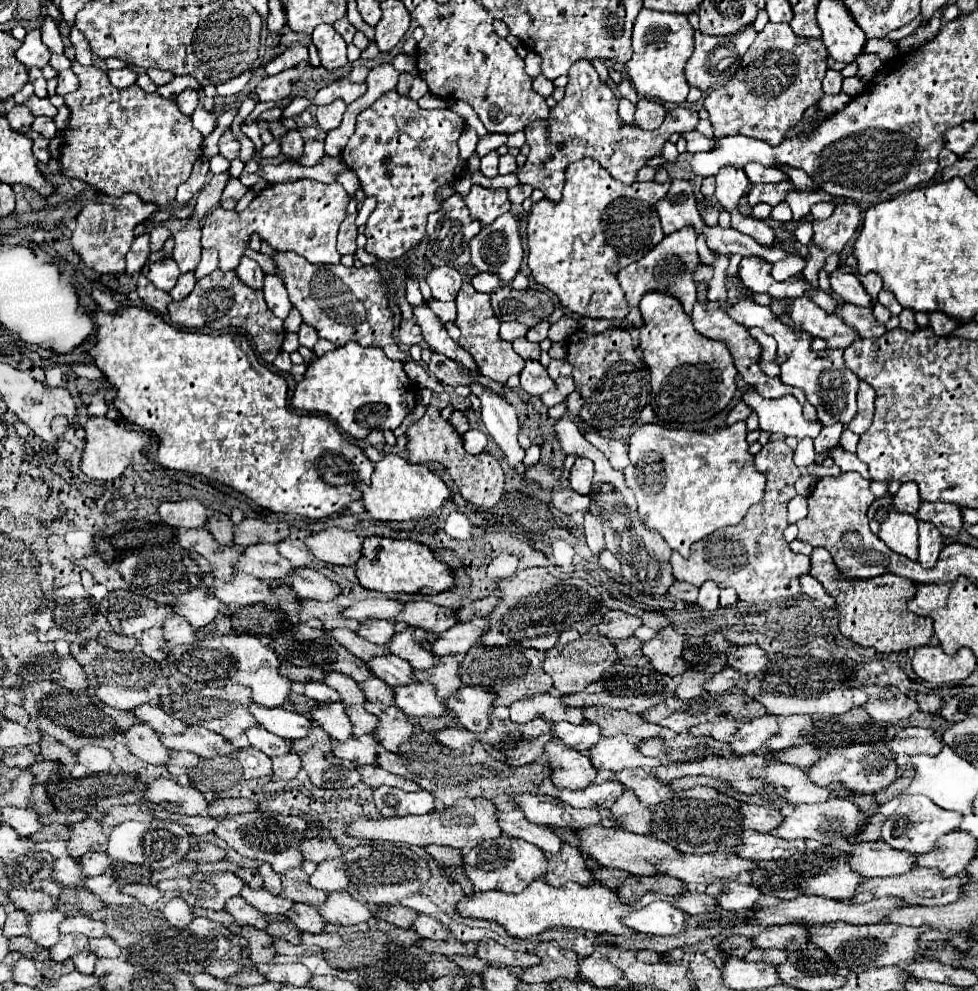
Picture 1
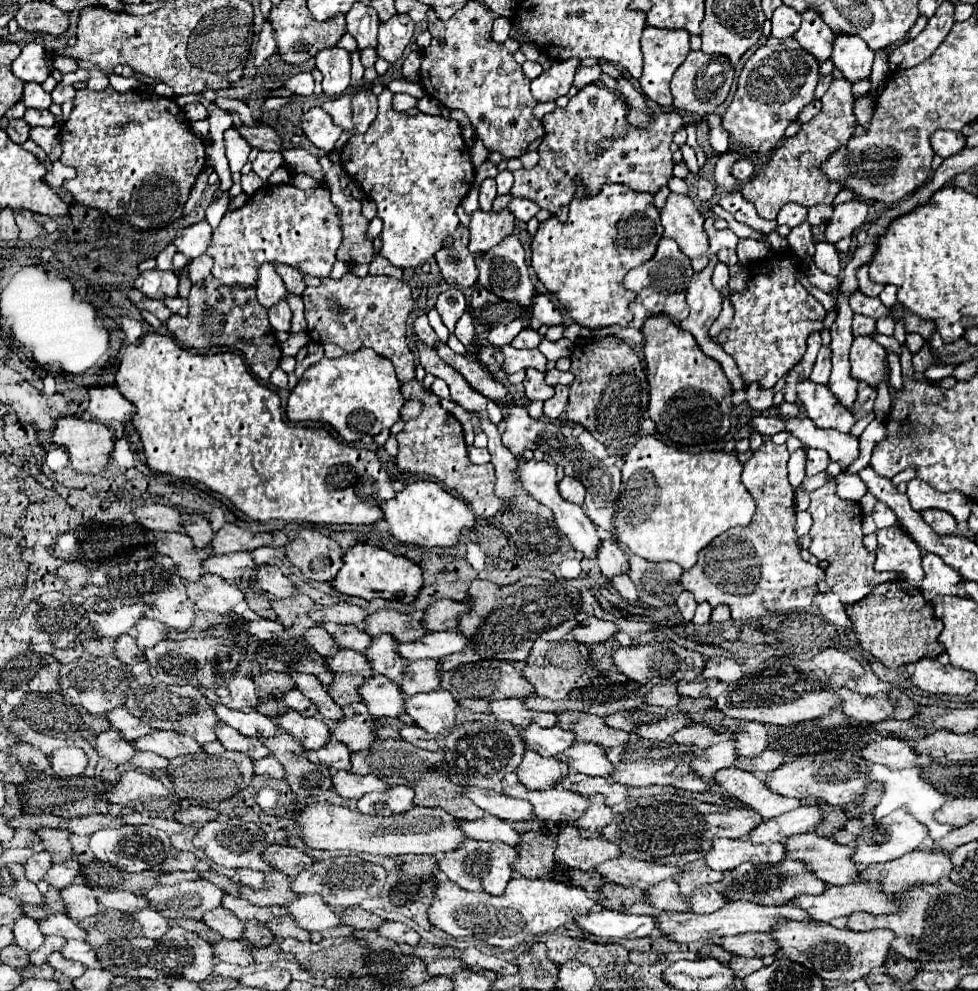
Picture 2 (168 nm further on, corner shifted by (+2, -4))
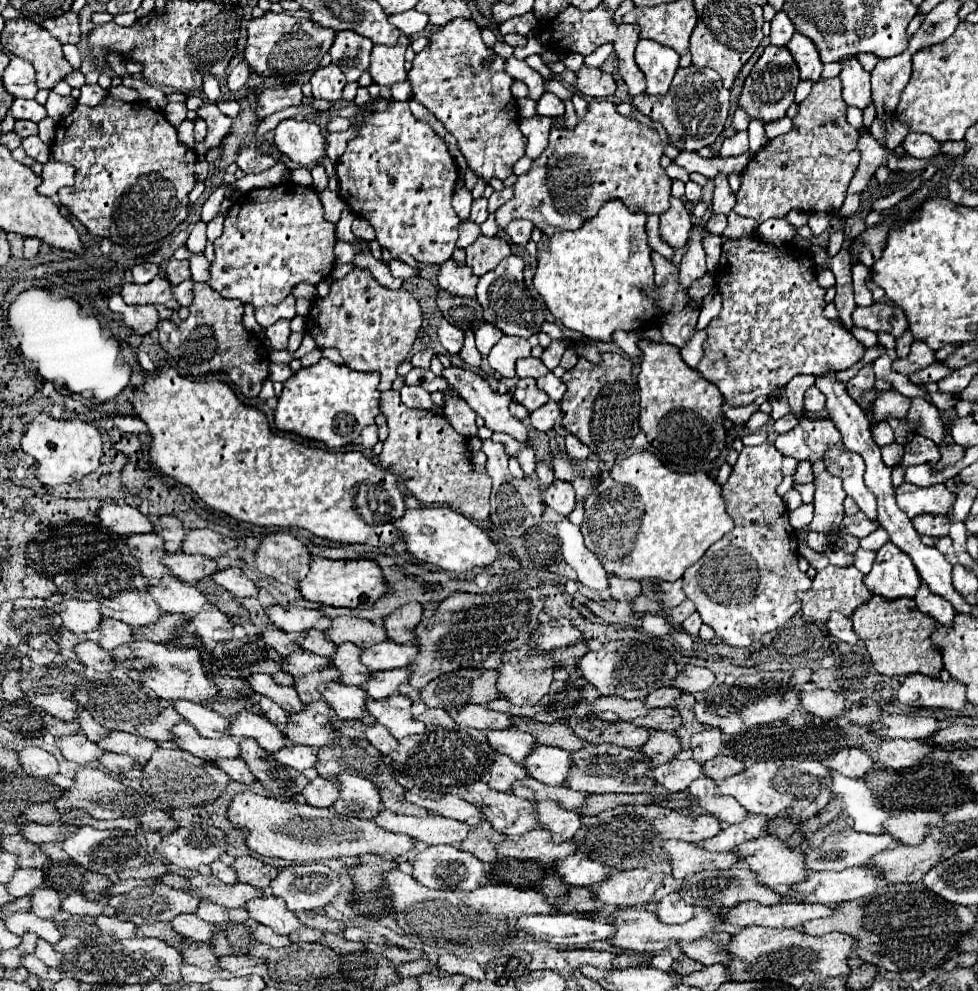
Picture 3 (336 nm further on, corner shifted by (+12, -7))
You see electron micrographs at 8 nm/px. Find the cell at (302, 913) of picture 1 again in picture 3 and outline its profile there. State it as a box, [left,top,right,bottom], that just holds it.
[252,924,290,948]

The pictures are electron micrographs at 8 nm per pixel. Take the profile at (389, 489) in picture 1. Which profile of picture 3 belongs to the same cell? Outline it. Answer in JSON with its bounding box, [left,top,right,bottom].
[394,506,498,574]

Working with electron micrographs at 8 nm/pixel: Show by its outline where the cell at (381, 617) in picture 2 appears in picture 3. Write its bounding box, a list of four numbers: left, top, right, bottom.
[326,616,386,648]

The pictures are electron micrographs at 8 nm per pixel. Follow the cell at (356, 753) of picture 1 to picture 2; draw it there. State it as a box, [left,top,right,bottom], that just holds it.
[306,739,352,771]

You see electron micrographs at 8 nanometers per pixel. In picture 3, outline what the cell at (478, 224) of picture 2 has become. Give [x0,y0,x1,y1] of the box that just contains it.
[466,236,510,276]

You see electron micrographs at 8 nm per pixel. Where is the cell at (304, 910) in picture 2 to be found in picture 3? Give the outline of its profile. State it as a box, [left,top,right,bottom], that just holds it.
[246,896,302,934]

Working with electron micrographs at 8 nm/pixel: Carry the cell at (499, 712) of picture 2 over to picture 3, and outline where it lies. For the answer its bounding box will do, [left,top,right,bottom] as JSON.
[452,704,512,730]

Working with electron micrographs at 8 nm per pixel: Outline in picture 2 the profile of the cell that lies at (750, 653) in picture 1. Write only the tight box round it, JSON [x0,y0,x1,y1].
[702,657,742,683]

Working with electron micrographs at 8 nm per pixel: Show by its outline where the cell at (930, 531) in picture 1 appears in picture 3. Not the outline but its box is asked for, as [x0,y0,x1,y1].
[914,582,956,626]

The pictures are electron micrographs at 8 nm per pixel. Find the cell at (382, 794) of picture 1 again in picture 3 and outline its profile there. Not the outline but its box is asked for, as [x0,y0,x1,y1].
[332,774,384,818]

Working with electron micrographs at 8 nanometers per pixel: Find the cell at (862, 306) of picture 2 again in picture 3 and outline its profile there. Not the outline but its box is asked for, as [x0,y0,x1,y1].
[852,302,908,338]

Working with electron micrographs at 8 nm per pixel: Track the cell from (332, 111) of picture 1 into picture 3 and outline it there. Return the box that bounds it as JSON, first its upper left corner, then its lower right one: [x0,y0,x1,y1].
[274,120,326,166]

